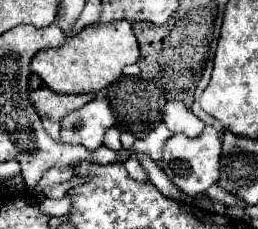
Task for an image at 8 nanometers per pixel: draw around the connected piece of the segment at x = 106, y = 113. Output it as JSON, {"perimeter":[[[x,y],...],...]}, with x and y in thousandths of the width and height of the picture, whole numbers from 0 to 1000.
{"perimeter":[[[372,428],[240,524],[233,594],[256,629],[318,629],[341,655],[372,655],[395,638],[403,576],[434,550],[450,550],[450,515],[419,437]]]}

